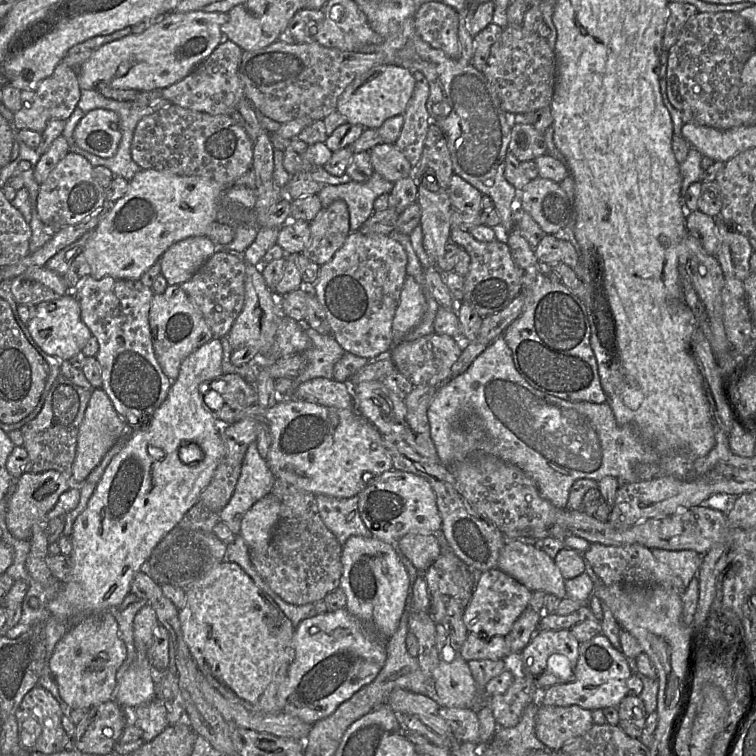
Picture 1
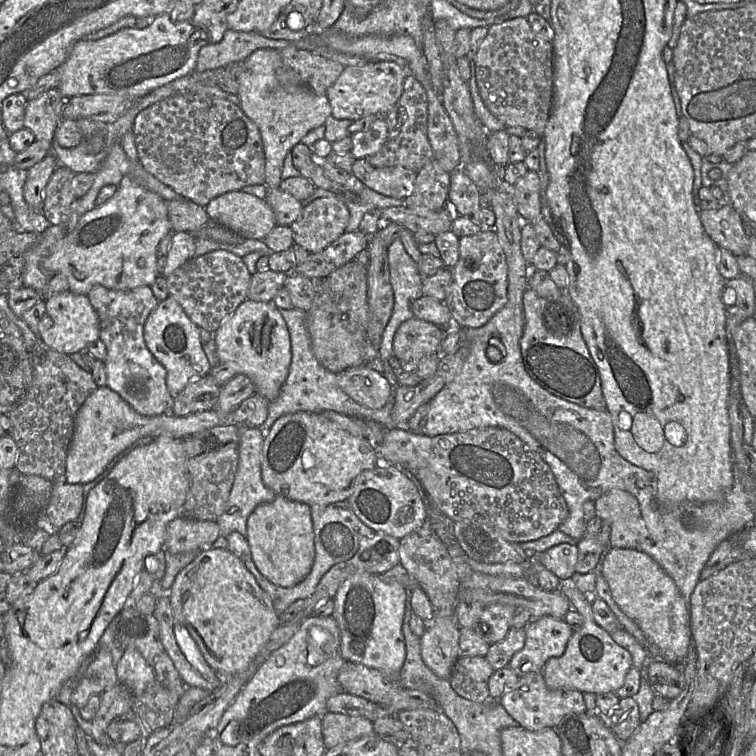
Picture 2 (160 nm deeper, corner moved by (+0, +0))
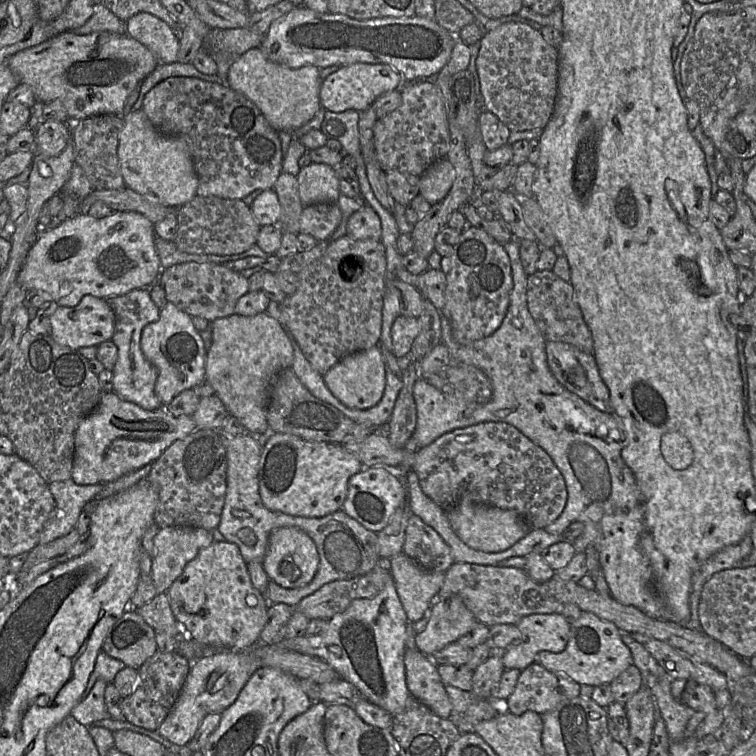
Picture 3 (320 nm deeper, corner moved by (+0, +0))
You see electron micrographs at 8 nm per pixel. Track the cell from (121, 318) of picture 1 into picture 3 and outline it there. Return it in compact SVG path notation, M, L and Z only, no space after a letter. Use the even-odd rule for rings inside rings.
M149 289L131 290L124 295L107 298L107 302L115 314L115 330L111 340L118 348L118 358L112 370L113 391L123 400L145 410L163 408L154 391L157 369L144 356L140 346L143 328L158 320L161 309L151 299Z

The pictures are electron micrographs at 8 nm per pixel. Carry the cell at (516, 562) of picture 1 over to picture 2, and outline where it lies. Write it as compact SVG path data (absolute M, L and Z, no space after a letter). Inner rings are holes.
M571 579L560 580L560 592L568 598L572 608L582 616L583 626L572 634L561 657L553 657L546 662L542 674L547 687L551 690L574 689L581 693L594 694L616 692L623 686L626 674L632 667L631 654L596 624L590 600L576 588Z

